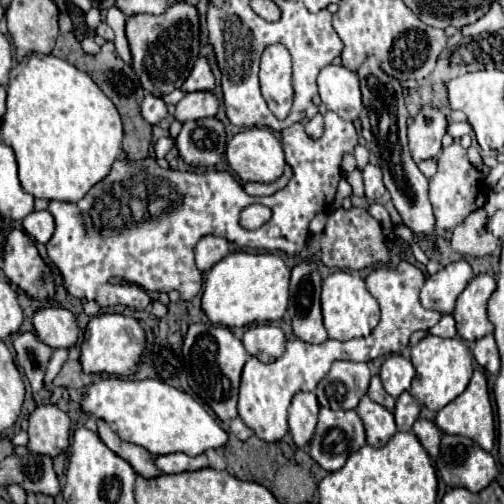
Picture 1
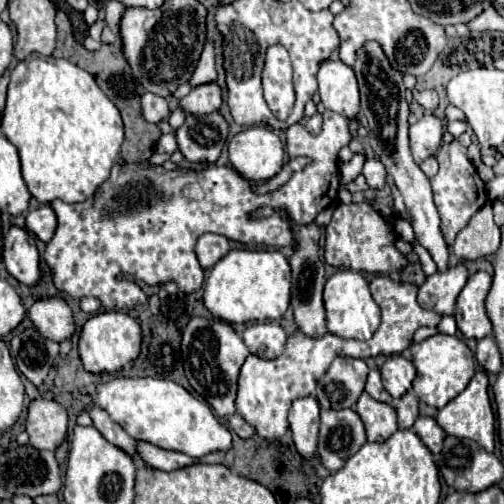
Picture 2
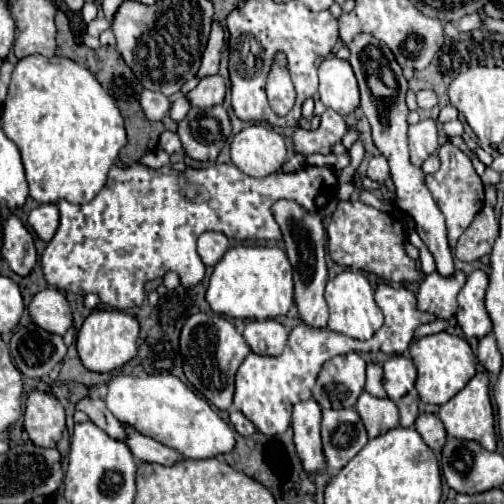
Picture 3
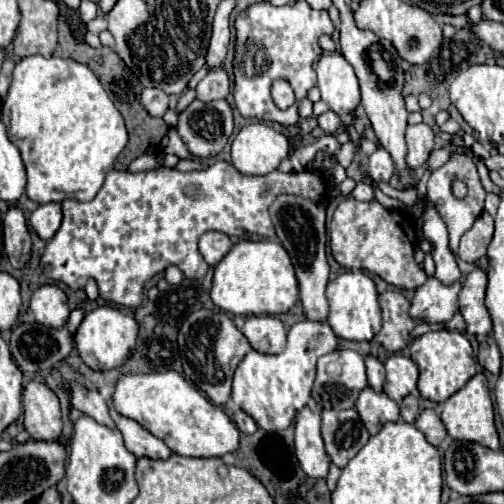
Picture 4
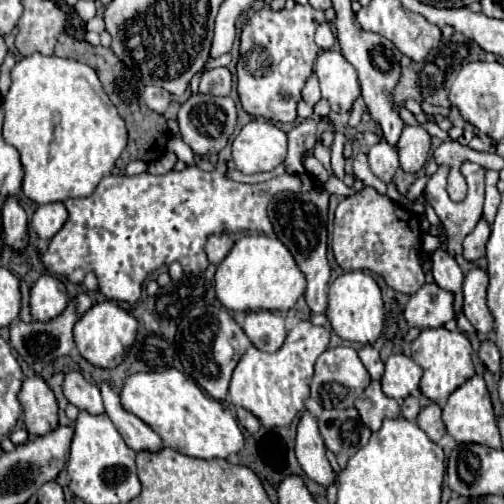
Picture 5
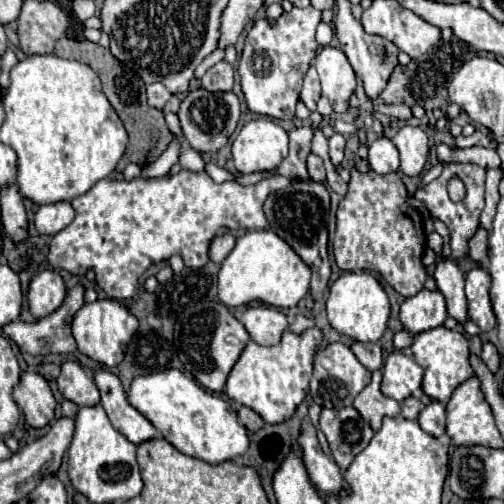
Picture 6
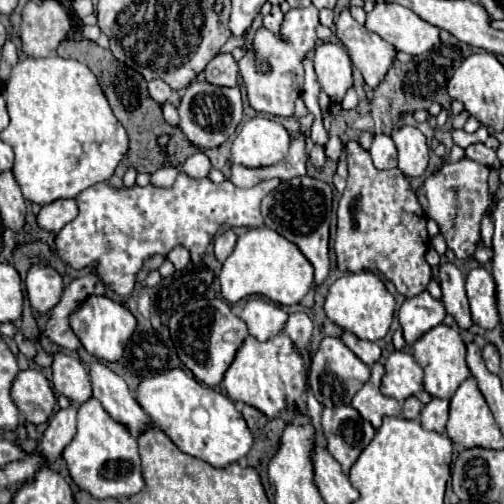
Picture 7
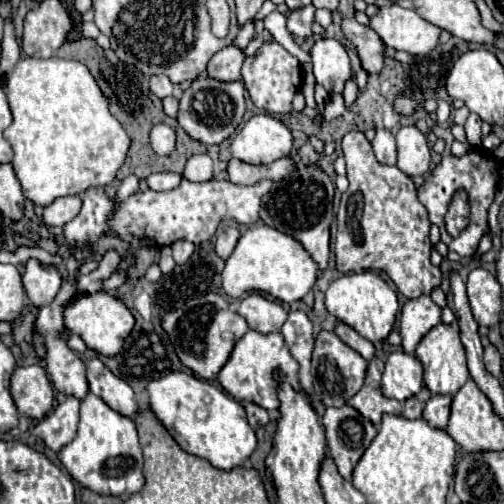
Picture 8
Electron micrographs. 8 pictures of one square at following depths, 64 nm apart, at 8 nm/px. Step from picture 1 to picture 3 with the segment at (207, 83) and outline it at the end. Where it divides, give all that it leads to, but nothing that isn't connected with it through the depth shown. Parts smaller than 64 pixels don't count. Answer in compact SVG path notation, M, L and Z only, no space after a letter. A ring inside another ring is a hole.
M216 20L214 26L212 26L212 32L210 32L210 40L208 40L208 46L204 50L204 56L202 56L202 66L198 70L198 76L204 78L204 76L212 76L218 72L218 64L220 64L220 52L222 52L222 46L224 46L224 26Z

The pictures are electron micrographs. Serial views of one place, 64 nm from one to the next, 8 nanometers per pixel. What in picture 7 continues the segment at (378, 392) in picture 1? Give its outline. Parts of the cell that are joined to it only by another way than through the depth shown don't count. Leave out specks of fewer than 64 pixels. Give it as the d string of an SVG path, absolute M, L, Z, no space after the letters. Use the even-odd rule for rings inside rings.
M342 332L342 338L340 338L364 364L368 364L368 366L372 366L374 362L378 362L380 360L380 348L378 348L378 344L374 344L374 342L368 342L368 340L360 340L360 338L356 338L352 332Z

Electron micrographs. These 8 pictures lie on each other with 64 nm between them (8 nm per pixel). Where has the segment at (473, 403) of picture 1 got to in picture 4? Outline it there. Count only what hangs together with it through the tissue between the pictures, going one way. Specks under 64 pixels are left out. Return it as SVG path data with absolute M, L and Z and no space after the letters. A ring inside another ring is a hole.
M476 374L472 376L466 386L462 386L456 394L452 394L442 408L442 422L448 430L448 434L454 440L460 442L478 442L486 448L498 450L500 448L500 438L494 426L494 408L492 408L492 400L490 400L490 392L488 392L488 382L484 378L484 374Z

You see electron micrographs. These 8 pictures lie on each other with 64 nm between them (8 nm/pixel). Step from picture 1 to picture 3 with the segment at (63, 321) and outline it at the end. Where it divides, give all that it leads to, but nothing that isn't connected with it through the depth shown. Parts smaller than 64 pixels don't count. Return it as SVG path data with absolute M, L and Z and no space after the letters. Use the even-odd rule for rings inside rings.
M46 288L46 290L38 292L32 298L28 312L30 312L34 324L38 324L40 328L44 328L52 334L64 336L72 324L70 304L58 288Z

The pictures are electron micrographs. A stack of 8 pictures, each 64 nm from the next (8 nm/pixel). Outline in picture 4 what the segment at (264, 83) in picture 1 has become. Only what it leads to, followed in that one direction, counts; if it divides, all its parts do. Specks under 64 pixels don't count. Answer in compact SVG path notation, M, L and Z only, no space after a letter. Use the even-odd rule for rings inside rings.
M276 80L272 86L272 98L276 102L278 108L288 108L290 104L294 104L294 92L290 88L288 82L284 80Z

